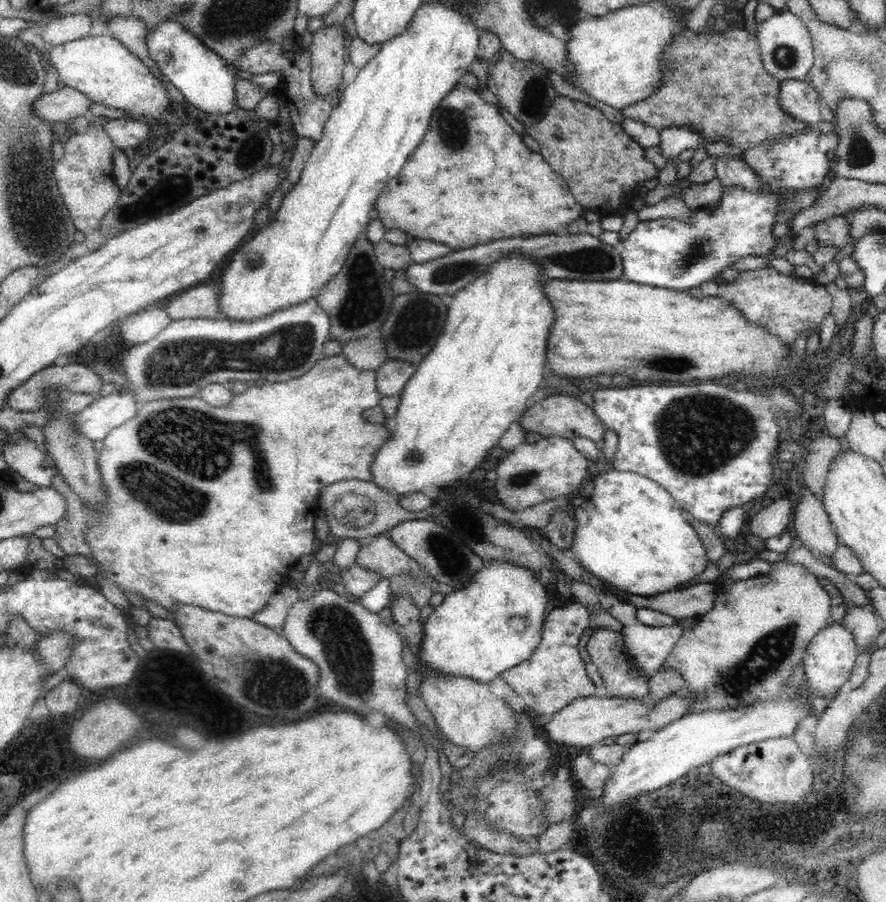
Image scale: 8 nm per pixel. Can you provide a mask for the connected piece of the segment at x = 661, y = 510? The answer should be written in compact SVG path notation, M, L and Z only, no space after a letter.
M614 468L610 469L603 475L599 475L594 480L594 493L590 498L585 499L580 508L575 510L575 535L571 543L571 551L573 552L574 559L583 566L584 569L595 576L598 580L610 584L615 590L620 590L623 594L635 594L640 596L655 596L666 591L672 591L678 584L692 580L696 574L704 571L706 566L706 552L698 540L698 536L694 534L692 526L688 522L682 520L682 510L678 501L668 494L657 482L650 480L642 475L636 474L631 471L616 471Z

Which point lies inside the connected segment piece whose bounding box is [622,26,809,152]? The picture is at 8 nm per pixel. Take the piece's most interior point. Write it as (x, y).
(716, 85)

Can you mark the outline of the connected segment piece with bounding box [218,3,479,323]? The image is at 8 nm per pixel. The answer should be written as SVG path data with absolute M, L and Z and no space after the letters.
M426 3L425 5L420 4L411 21L407 24L407 29L401 35L388 39L380 46L378 54L375 54L375 57L360 69L354 82L341 91L339 103L327 118L322 138L317 141L311 150L299 180L287 187L281 205L274 212L274 221L268 222L262 228L257 228L250 239L242 243L242 246L238 246L238 250L234 252L226 269L222 272L221 290L218 291L218 311L223 315L223 319L246 323L247 320L263 319L264 316L270 316L273 311L307 302L308 299L315 299L322 291L322 288L326 286L326 283L341 271L348 258L349 250L355 246L369 224L370 210L373 209L373 203L377 196L382 192L387 182L390 182L390 179L395 179L399 171L402 170L402 167L409 159L409 154L414 152L414 149L426 134L432 113L438 110L439 102L442 102L442 99L457 86L460 78L468 72L468 68L476 59L478 38L478 29L474 27L472 19L462 15L458 7L452 9L452 7L444 7L440 3L430 3L429 5Z

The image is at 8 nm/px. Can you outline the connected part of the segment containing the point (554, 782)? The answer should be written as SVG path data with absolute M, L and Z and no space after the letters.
M552 779L540 790L540 796L546 804L546 830L554 824L570 820L572 812L577 808L572 780Z

